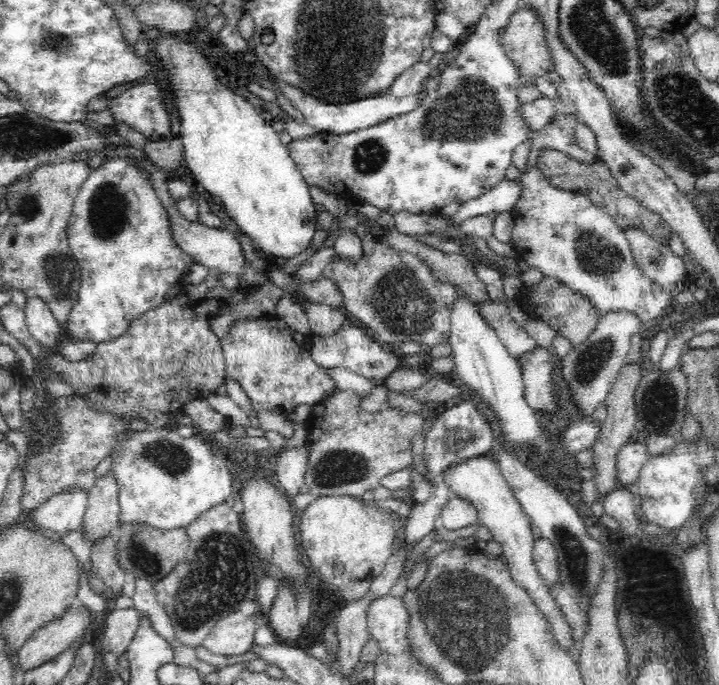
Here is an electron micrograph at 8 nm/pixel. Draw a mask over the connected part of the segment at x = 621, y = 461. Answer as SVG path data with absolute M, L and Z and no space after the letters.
M643 439L622 446L617 457L617 479L624 489L638 481L642 467L650 458Z

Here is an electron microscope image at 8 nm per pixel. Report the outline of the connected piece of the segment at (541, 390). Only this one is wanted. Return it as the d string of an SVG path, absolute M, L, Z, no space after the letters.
M539 345L517 357L522 382L524 383L524 396L528 406L534 411L545 411L555 414L557 412L557 398L552 384L552 354L549 349Z

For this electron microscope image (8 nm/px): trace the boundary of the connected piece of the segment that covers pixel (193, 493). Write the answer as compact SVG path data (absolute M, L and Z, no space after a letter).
M158 428L158 430L142 430L132 432L116 448L108 454L104 463L107 473L118 484L119 489L119 527L130 526L136 531L138 526L157 528L159 531L186 529L196 519L211 508L228 501L232 495L232 469L226 466L228 460L216 456L200 438L182 438L176 430Z

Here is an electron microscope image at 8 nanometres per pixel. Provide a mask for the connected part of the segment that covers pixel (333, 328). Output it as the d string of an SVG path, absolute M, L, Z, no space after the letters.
M312 301L304 302L305 314L309 320L309 325L313 335L321 337L330 336L335 333L348 317L343 308L334 308L324 303Z

